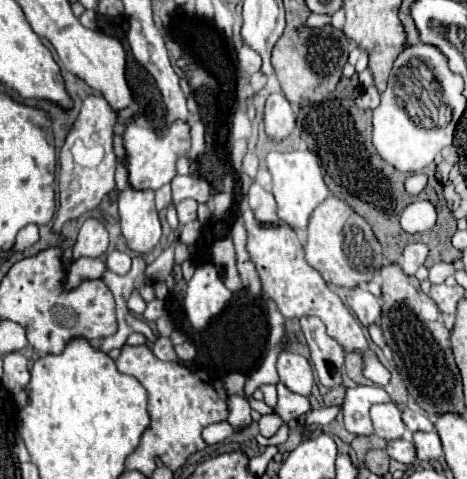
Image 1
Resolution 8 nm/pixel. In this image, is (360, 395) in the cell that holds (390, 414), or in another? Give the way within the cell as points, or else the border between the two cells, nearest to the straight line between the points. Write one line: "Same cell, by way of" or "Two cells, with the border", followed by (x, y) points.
Two cells, with the border (374, 433), (373, 425), (372, 423), (370, 423), (369, 412), (373, 404), (380, 403)

